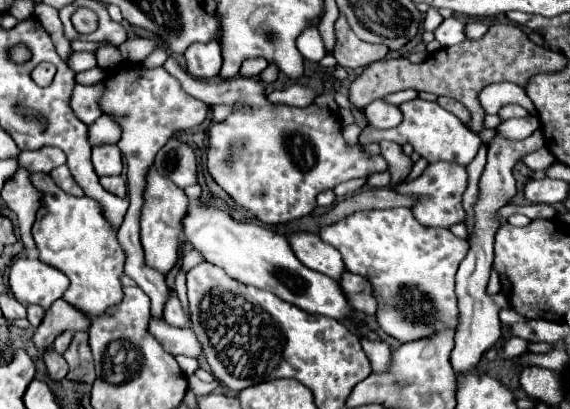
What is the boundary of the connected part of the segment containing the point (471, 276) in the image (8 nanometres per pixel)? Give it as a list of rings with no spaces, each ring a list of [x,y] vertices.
[[[538,128],[531,136],[519,142],[511,142],[503,138],[499,132],[495,132],[493,140],[489,142],[489,152],[487,152],[487,164],[485,170],[479,178],[479,196],[477,202],[473,204],[473,228],[469,236],[469,252],[465,260],[461,262],[457,270],[457,306],[459,306],[459,326],[455,334],[455,348],[451,350],[451,366],[455,372],[455,378],[471,372],[485,350],[489,350],[501,336],[501,322],[499,322],[499,310],[509,308],[509,300],[503,294],[489,296],[487,294],[487,282],[491,274],[491,264],[493,264],[493,242],[495,234],[501,226],[499,220],[499,210],[507,206],[513,196],[515,196],[515,178],[513,178],[513,166],[527,154],[543,148],[545,144],[543,133]]]

